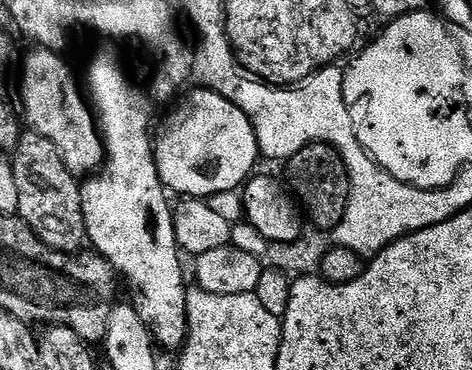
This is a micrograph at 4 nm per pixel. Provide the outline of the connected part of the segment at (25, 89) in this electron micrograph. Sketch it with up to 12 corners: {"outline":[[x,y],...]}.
{"outline":[[36,47],[18,105],[77,179],[103,166],[104,138],[71,67]]}

